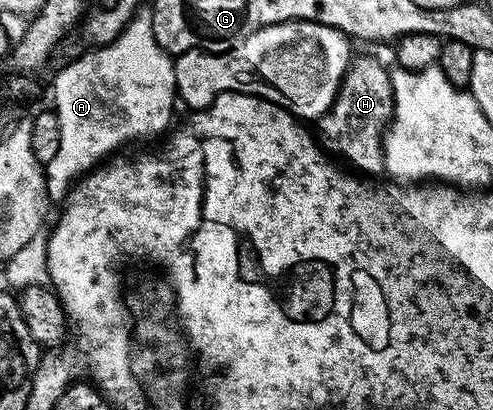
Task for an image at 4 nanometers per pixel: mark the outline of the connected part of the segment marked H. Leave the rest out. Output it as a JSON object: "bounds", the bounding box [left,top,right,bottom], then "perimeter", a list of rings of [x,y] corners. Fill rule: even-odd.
{"bounds":[317,55,394,178],"perimeter":[[[356,55],[347,67],[347,73],[343,75],[333,106],[317,121],[317,139],[324,152],[338,158],[356,173],[366,174],[371,178],[378,177],[375,175],[384,171],[383,133],[391,123],[394,108],[388,65],[383,65],[371,56]]]}

